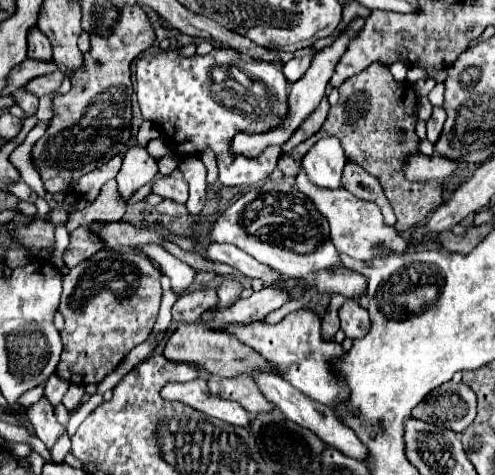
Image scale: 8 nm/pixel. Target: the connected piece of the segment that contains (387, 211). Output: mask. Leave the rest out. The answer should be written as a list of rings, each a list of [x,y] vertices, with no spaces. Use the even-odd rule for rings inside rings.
[[[351,161],[345,165],[345,171],[343,171],[343,187],[359,199],[377,203],[385,217],[385,223],[387,225],[395,223],[393,209],[391,209],[389,201],[383,197],[383,189],[379,189],[379,181],[375,181],[375,177],[371,177],[367,171],[359,169],[359,165],[355,165]]]

